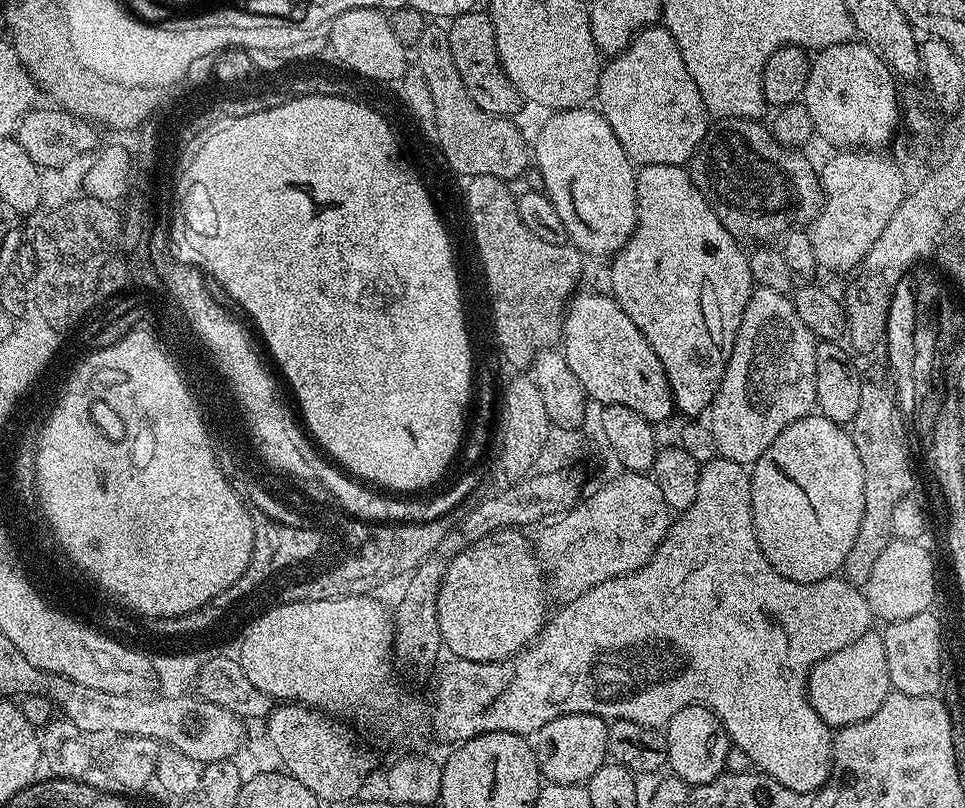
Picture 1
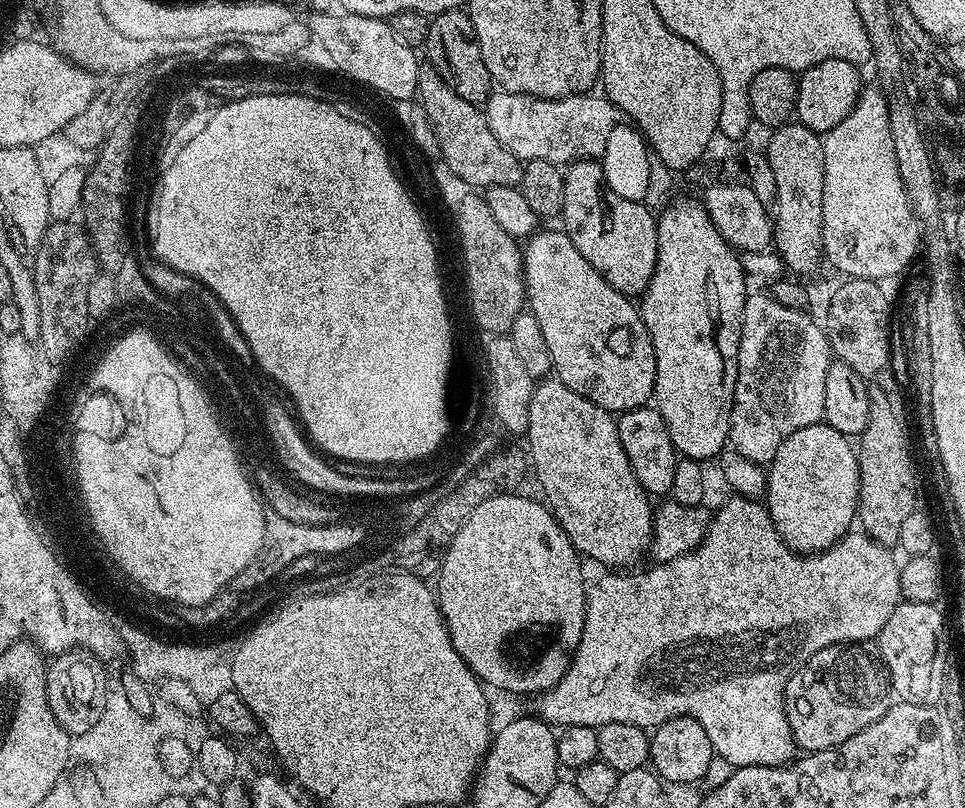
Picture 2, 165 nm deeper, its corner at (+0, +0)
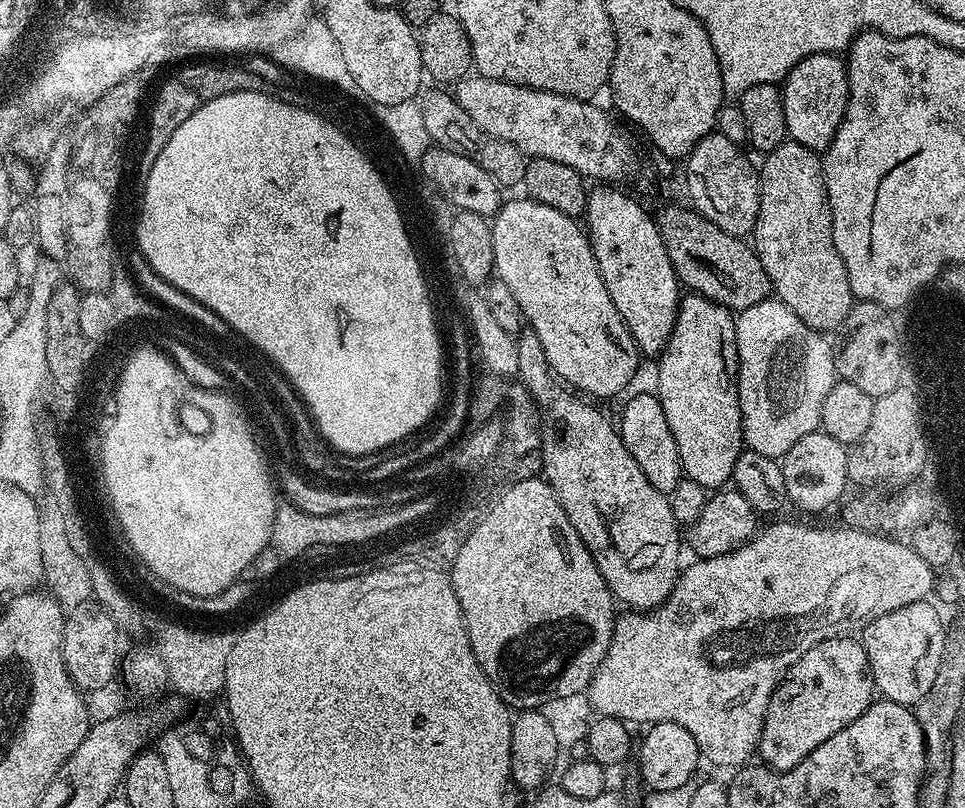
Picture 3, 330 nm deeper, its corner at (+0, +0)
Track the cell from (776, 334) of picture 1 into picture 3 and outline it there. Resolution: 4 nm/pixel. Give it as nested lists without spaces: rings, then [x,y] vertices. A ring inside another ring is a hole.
[[[775,298],[740,310],[735,321],[740,359],[736,377],[745,445],[758,454],[783,458],[794,442],[820,428],[822,402],[838,382],[834,348]]]

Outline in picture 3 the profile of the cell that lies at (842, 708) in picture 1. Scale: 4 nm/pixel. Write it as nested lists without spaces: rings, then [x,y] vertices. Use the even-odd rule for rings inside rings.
[[[851,635],[834,636],[829,640],[820,642],[794,662],[788,668],[788,673],[783,676],[768,703],[764,715],[764,725],[758,748],[772,760],[777,767],[787,767],[800,760],[809,749],[817,749],[826,742],[826,738],[834,738],[838,730],[850,726],[854,718],[858,718],[869,706],[874,703],[874,685],[870,662],[866,658],[866,650],[859,639]]]

